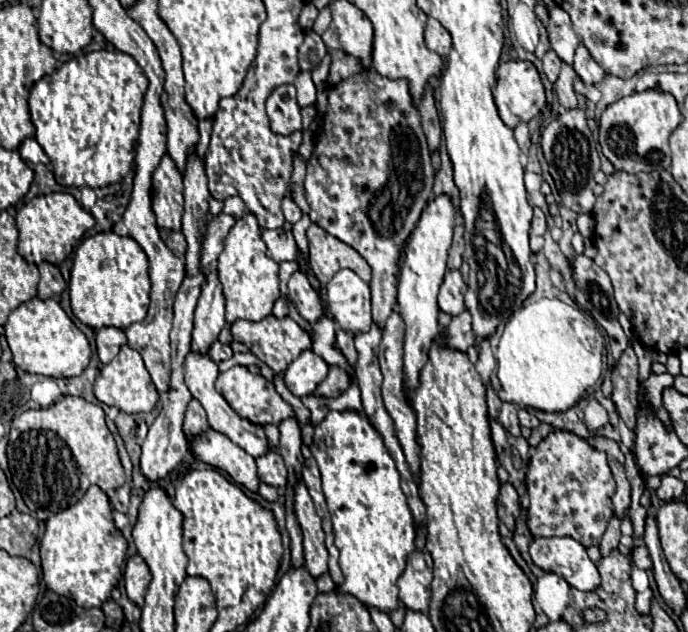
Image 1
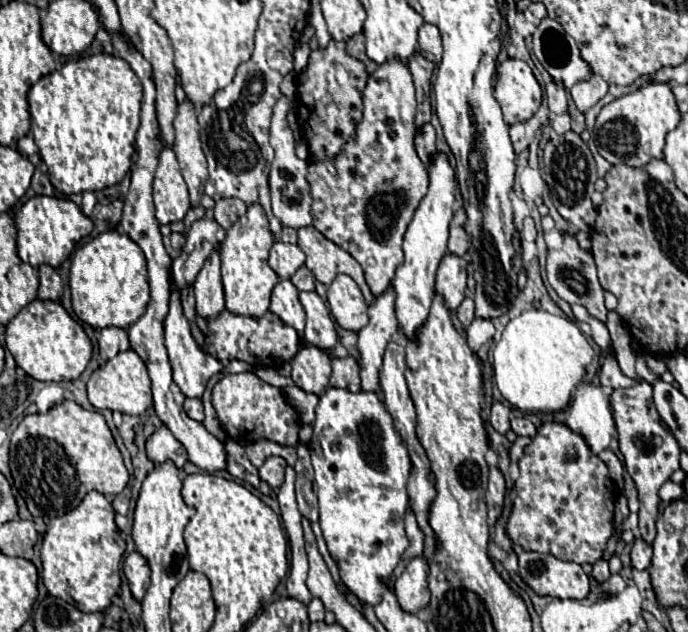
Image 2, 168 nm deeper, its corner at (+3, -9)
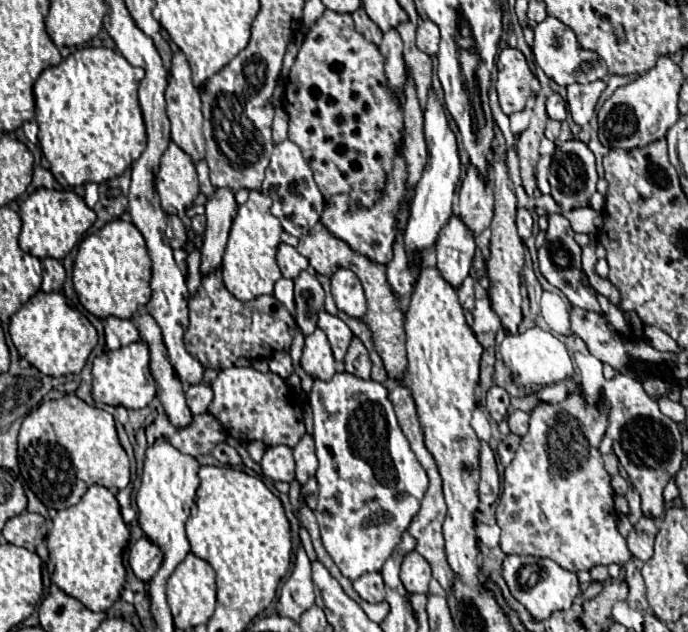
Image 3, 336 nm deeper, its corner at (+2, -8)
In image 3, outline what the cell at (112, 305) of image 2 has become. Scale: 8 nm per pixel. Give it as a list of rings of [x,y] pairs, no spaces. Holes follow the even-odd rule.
[[[116,219],[106,223],[100,231],[84,237],[82,243],[78,245],[72,279],[74,279],[74,289],[78,293],[78,301],[88,313],[92,313],[98,319],[106,317],[132,319],[138,307],[144,307],[150,301],[150,255],[142,233],[132,223]]]

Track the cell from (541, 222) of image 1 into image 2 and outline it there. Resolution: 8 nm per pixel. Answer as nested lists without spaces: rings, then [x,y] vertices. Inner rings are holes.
[[[527,216],[527,218],[523,220],[523,230],[521,230],[521,238],[523,238],[523,240],[527,240],[527,242],[535,242],[535,238],[537,238],[535,222],[533,222],[533,218],[531,218],[531,216]]]

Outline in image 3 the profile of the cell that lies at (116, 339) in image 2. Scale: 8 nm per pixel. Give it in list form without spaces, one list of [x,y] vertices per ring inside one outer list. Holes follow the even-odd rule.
[[[108,317],[104,323],[104,337],[108,349],[120,349],[138,341],[138,329],[130,319]]]

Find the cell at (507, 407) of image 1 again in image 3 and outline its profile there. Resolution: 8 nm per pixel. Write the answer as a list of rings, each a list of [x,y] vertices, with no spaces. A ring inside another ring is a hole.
[[[492,385],[492,389],[488,391],[488,397],[486,397],[486,403],[488,403],[488,411],[490,411],[490,417],[500,423],[506,415],[508,415],[508,405],[510,405],[510,395],[498,387],[498,385]]]

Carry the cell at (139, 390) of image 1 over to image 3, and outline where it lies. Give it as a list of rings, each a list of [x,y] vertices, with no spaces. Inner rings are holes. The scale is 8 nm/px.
[[[142,341],[130,343],[116,351],[106,351],[94,359],[92,367],[92,399],[106,405],[122,405],[126,409],[142,409],[156,397],[156,385],[148,371],[150,353]]]

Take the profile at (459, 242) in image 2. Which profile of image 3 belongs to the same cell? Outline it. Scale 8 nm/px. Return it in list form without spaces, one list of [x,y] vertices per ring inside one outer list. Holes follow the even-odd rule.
[[[474,167],[468,169],[458,193],[458,217],[468,227],[468,231],[478,237],[486,227],[490,227],[494,215],[494,195],[492,185],[482,183]]]

